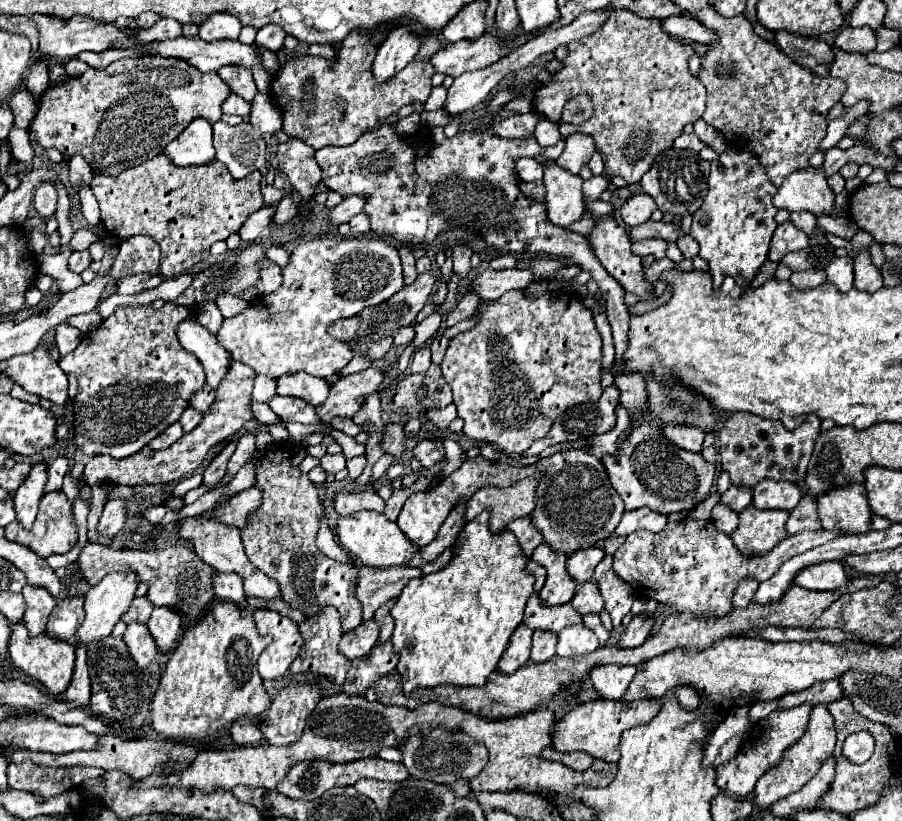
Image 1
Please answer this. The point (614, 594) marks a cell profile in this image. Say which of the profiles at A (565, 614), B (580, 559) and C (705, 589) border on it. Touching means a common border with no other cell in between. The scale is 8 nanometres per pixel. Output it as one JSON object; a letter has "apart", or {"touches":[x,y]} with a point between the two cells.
{"A":"apart","B":{"touches":[596,565]},"C":{"touches":[621,577]}}

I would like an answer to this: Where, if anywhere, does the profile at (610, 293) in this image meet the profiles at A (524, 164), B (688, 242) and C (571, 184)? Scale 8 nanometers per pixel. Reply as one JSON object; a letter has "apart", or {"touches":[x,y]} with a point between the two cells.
{"A":{"touches":[522,157]},"B":"apart","C":{"touches":[550,221]}}

